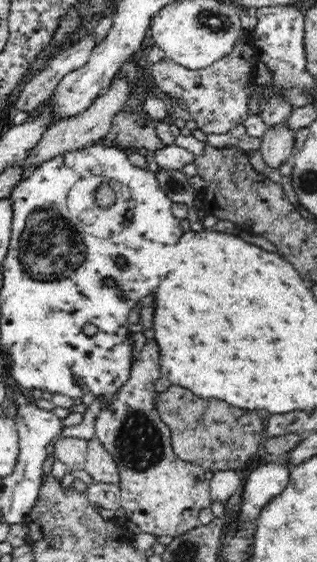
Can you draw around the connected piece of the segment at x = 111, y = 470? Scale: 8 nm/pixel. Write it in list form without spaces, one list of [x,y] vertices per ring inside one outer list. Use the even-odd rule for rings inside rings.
[[[97,437],[87,441],[87,458],[84,469],[96,482],[119,483],[117,463]]]

